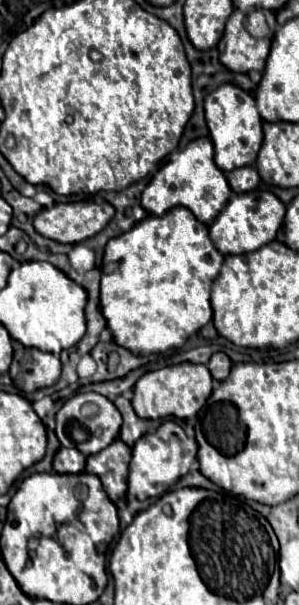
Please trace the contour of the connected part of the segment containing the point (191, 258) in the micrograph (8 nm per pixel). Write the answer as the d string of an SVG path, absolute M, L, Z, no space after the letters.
M184 207L170 209L164 217L150 215L144 221L136 223L130 231L110 239L104 247L102 259L100 309L114 343L134 355L156 355L168 349L182 347L192 333L208 323L214 325L210 297L212 289L216 289L216 275L220 275L220 265L224 265L226 257L244 257L244 253L216 253L216 247L208 237L208 227L196 221L196 217L192 217L192 213Z

